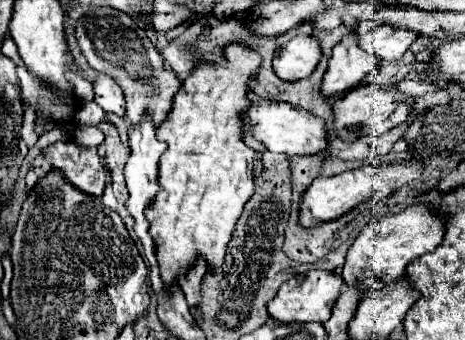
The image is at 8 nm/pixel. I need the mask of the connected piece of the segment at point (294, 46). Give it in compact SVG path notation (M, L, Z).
M297 34L275 54L275 74L287 82L307 78L319 64L321 56L321 46L313 36Z

